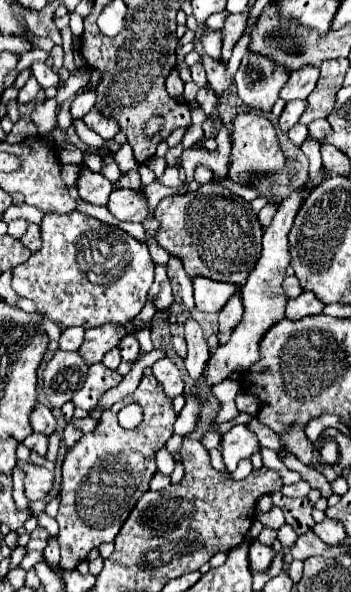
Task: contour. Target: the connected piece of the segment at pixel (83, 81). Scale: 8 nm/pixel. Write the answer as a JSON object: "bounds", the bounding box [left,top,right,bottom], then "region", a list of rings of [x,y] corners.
{"bounds":[55,70,90,113],"region":[[[79,70],[71,72],[69,78],[66,80],[63,88],[58,90],[55,97],[57,101],[57,110],[58,113],[60,104],[64,98],[71,98],[73,96],[73,90],[75,90],[75,95],[78,90],[84,89],[88,86],[90,79],[90,74],[88,72],[81,72]]]}

